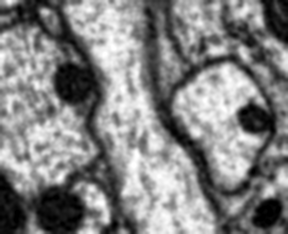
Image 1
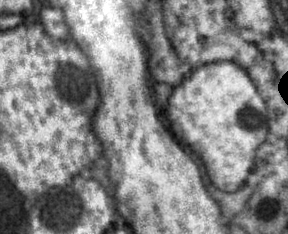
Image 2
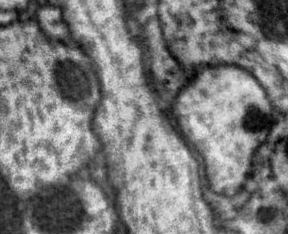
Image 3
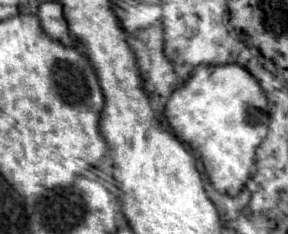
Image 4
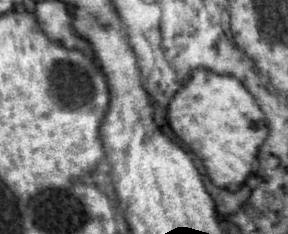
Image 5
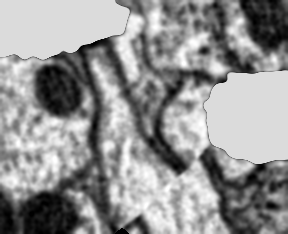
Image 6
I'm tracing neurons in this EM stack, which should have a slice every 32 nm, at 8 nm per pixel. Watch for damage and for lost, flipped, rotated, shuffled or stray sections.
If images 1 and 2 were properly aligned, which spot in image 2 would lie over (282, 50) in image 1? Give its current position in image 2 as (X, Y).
(284, 51)

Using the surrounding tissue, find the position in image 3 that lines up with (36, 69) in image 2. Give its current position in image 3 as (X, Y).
(38, 68)

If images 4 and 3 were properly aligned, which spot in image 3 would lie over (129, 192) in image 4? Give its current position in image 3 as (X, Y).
(127, 198)

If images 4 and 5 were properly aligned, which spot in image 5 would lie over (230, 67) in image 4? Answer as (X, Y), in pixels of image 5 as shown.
(226, 76)

